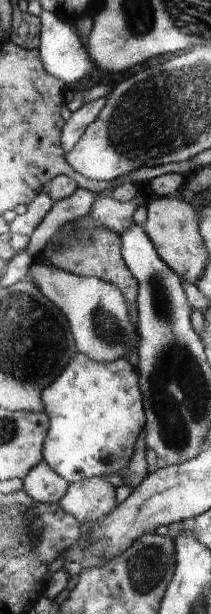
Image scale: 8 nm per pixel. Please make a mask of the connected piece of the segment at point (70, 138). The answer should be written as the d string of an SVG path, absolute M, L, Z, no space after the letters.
M99 97L85 103L79 110L72 112L71 117L66 120L60 136L61 146L65 153L77 144L85 129L97 118L106 102L107 97Z

